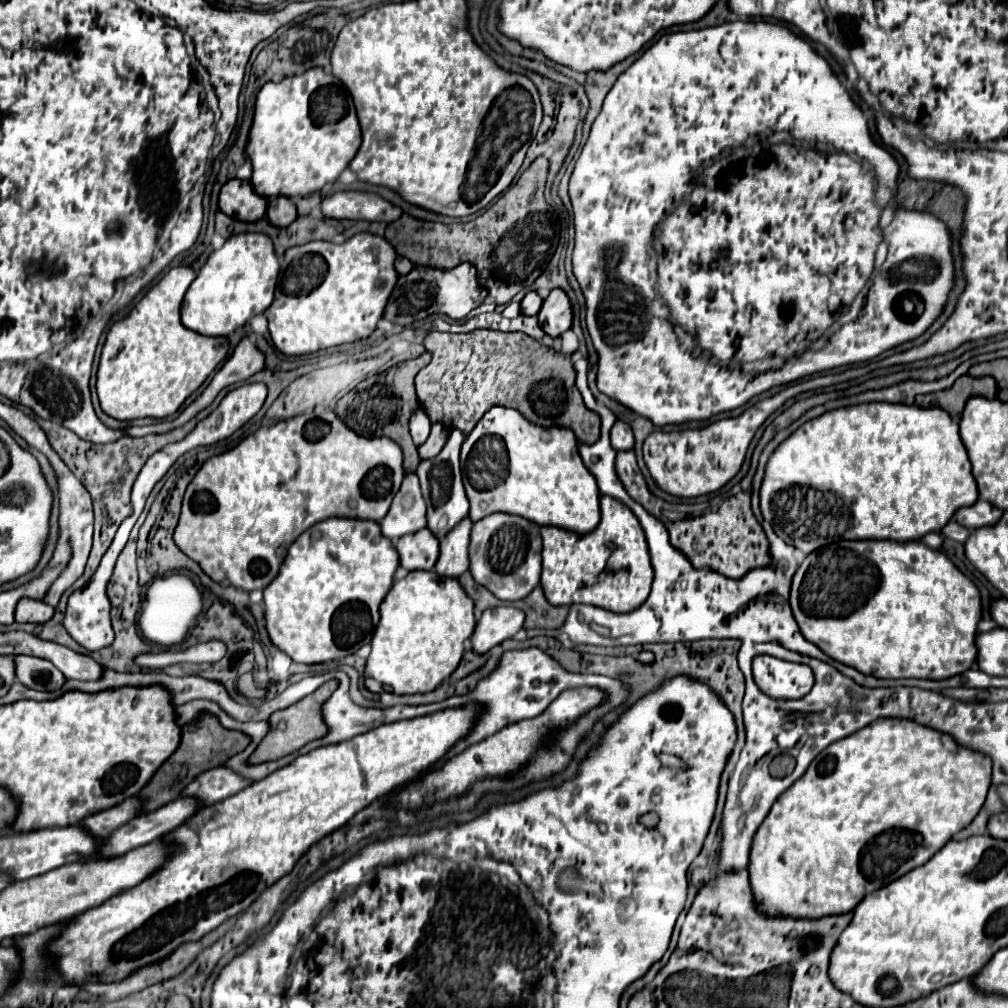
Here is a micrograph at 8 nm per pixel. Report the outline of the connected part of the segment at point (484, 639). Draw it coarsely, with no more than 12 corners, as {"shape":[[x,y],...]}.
{"shape":[[486,609],[472,633],[472,649],[488,653],[524,627],[524,613]]}

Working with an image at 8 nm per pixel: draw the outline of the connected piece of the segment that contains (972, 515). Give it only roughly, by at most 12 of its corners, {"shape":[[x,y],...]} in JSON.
{"shape":[[978,499],[960,507],[954,519],[966,529],[994,525],[1002,511]]}

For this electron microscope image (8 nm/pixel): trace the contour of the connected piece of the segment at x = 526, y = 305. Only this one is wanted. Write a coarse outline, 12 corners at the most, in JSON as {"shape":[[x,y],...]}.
{"shape":[[528,291],[520,305],[524,315],[540,311],[542,297]]}

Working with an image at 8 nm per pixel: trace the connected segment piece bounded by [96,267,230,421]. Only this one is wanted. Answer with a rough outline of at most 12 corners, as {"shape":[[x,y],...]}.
{"shape":[[174,267],[110,327],[102,409],[174,415],[228,357],[180,321]]}

